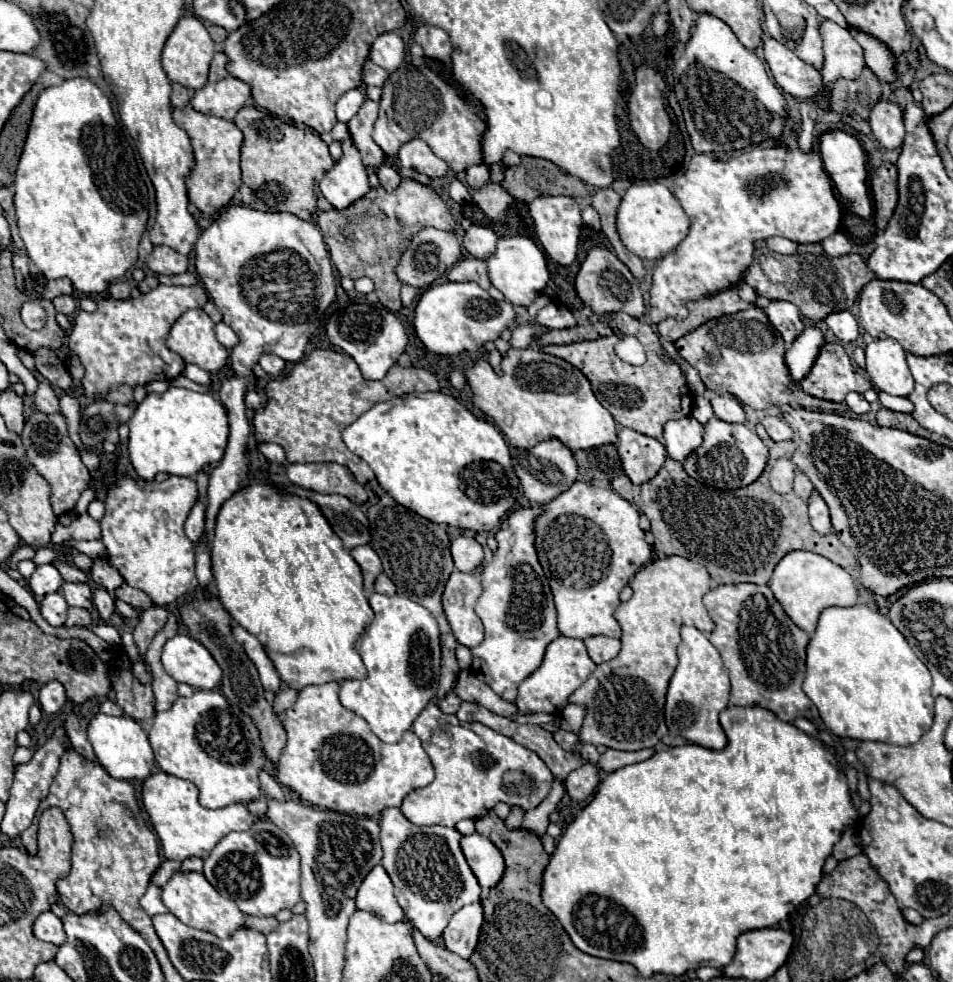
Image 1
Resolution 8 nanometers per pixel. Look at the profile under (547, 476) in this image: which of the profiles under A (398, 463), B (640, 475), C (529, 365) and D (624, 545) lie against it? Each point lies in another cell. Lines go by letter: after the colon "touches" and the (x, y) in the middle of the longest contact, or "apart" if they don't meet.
A: touches (514, 470)
B: apart
C: touches (545, 440)
D: touches (560, 493)

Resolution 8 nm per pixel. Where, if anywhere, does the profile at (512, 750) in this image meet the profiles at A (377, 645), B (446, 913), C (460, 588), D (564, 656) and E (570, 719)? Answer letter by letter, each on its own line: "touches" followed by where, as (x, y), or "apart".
A: touches (420, 712)
B: touches (423, 825)
C: apart
D: apart
E: apart

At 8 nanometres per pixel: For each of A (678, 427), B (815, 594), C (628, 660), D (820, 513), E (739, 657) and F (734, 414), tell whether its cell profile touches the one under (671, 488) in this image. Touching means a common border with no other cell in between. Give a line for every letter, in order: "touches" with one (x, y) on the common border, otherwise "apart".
A: touches (674, 459)
B: touches (812, 552)
C: touches (692, 560)
D: touches (810, 519)
E: touches (741, 582)
F: apart

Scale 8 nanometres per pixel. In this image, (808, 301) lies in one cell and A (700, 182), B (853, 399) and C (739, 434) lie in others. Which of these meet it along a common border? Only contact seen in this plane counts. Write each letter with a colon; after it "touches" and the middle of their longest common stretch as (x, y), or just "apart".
A: touches (749, 263)
B: apart
C: apart

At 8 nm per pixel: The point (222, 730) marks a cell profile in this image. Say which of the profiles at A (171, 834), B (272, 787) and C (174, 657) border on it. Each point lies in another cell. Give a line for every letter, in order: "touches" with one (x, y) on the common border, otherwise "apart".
A: touches (197, 791)
B: touches (259, 780)
C: touches (206, 689)

